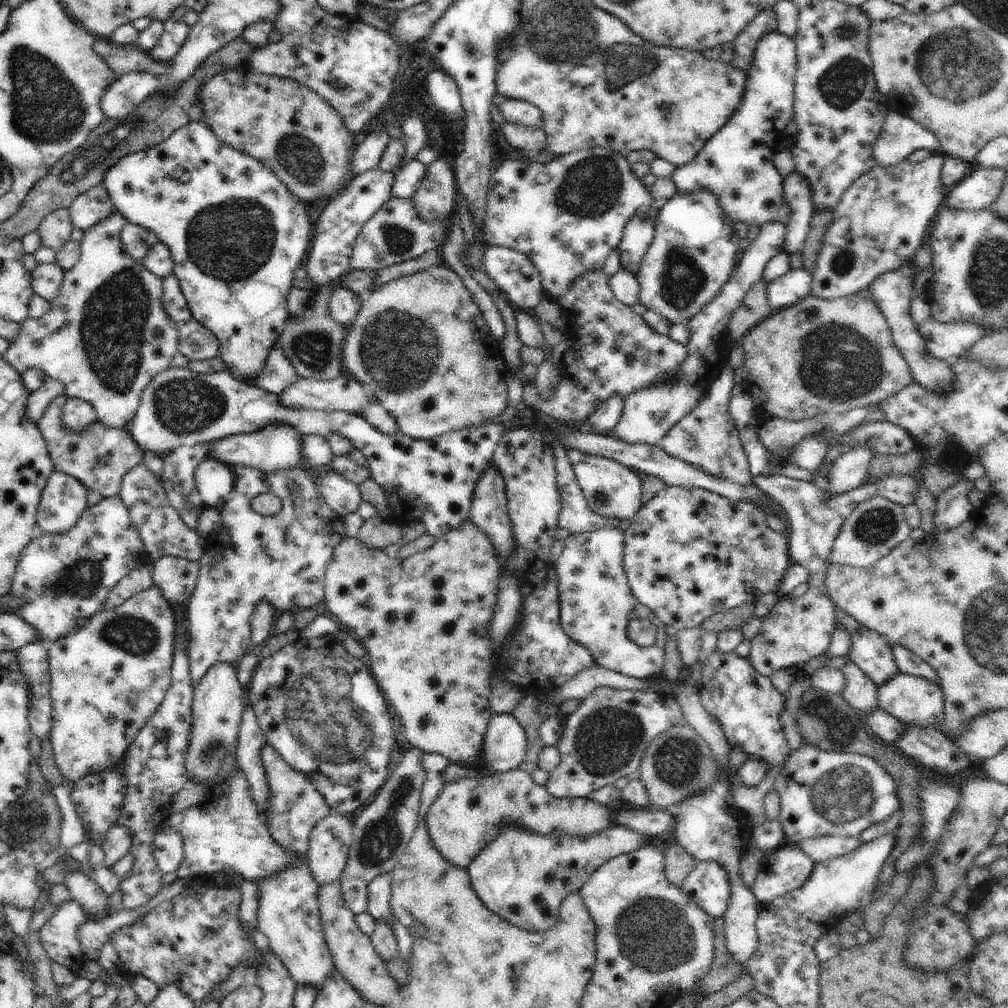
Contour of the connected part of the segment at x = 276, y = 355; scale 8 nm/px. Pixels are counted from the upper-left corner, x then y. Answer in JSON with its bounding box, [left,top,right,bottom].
[250,348,300,394]

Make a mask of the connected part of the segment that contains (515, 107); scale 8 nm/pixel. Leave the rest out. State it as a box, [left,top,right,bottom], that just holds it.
[493,95,544,128]

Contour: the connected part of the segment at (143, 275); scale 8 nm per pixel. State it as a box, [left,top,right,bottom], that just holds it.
[2,209,189,431]

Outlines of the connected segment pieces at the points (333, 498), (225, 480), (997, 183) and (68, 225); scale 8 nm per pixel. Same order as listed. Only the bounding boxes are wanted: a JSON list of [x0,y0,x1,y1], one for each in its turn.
[[318,468,363,517],[194,460,234,509],[945,167,1006,210],[37,209,75,250]]

